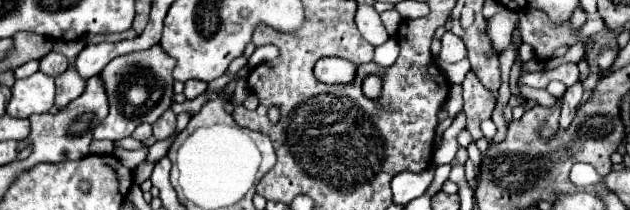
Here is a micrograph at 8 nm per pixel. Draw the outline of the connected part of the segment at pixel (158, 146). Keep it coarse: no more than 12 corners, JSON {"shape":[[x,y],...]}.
{"shape":[[177,134],[149,147],[146,162],[156,162],[167,154]]}

